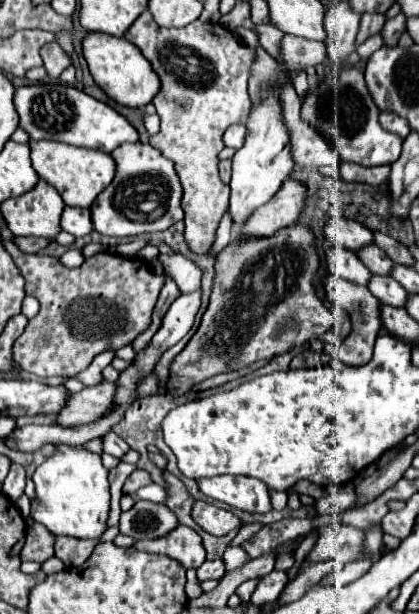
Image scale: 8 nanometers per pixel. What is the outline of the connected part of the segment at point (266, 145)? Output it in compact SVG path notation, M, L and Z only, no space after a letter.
M269 86L263 88L263 102L259 106L253 106L253 112L247 122L247 130L249 134L243 148L239 148L233 156L231 204L229 204L233 230L239 230L259 206L267 204L295 168L295 162L291 160L291 152L289 152L289 134L281 122L277 94Z

